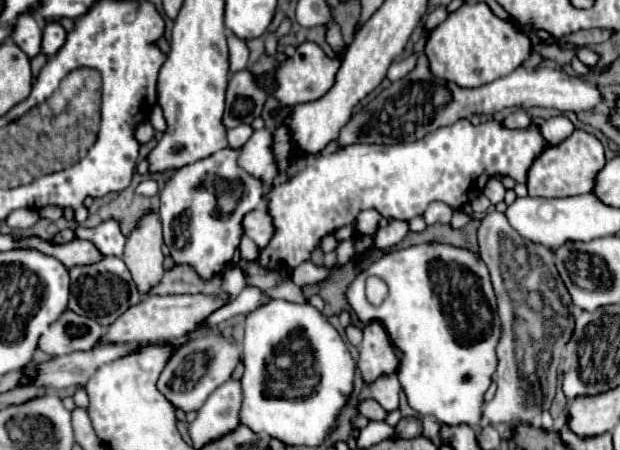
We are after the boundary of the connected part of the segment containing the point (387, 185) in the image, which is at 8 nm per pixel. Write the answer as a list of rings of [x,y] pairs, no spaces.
[[[463,119],[407,145],[355,143],[347,145],[347,149],[319,155],[307,165],[301,165],[289,181],[281,181],[267,191],[265,199],[273,217],[275,235],[269,245],[261,249],[259,265],[277,269],[283,261],[295,269],[311,257],[323,235],[349,225],[363,209],[375,209],[387,219],[409,221],[411,217],[423,215],[433,201],[461,209],[483,193],[485,183],[495,173],[525,183],[531,163],[545,147],[547,141],[535,123],[527,129],[507,129],[497,119],[487,119],[479,125]]]

